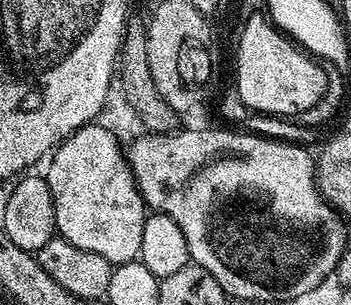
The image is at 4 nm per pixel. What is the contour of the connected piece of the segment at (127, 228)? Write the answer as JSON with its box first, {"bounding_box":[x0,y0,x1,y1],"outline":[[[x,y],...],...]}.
{"bounding_box":[46,121,146,264],"outline":[[[93,121],[87,123],[82,129],[78,129],[68,139],[65,139],[55,151],[51,152],[50,158],[47,160],[48,171],[46,170],[46,178],[50,185],[50,193],[54,197],[54,213],[56,214],[56,230],[59,238],[70,241],[70,245],[78,245],[78,249],[86,249],[90,253],[98,253],[98,257],[106,257],[106,261],[112,264],[131,263],[137,258],[142,249],[142,229],[144,228],[144,220],[146,218],[146,208],[144,199],[140,195],[140,190],[136,184],[136,178],[132,175],[131,169],[128,168],[125,148],[120,147],[120,143],[116,140],[116,135],[108,127],[103,127],[103,122]]]}

